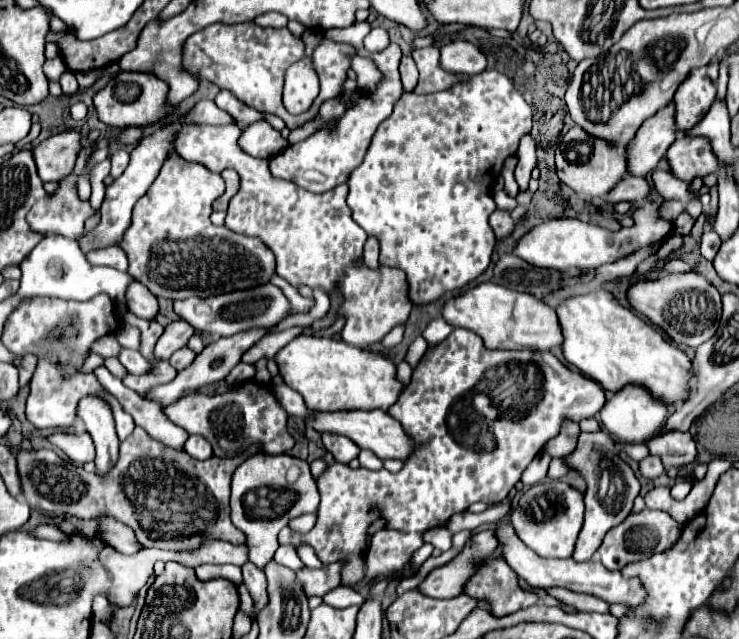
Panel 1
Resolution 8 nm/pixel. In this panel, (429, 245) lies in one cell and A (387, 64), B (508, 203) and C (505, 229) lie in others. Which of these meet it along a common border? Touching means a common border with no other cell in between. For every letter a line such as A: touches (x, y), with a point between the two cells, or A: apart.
A: touches (373, 136)
B: touches (494, 200)
C: touches (491, 226)

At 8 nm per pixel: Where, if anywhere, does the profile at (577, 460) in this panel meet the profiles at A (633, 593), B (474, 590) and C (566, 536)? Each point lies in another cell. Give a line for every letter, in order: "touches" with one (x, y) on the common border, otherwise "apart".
A: touches (584, 560)
B: apart
C: touches (582, 524)

